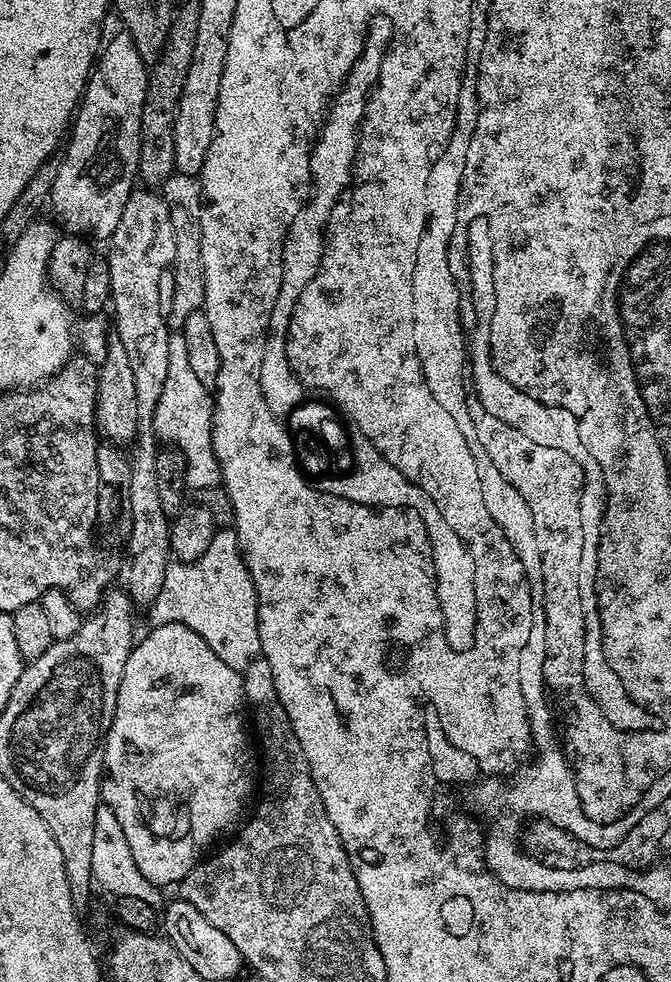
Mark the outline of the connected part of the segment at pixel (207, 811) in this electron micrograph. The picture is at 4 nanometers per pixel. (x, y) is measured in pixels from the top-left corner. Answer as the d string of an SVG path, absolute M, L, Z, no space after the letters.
M158 624L151 629L153 632L149 634L145 640L137 639L132 645L132 653L130 658L126 658L126 670L122 674L122 682L118 686L118 698L116 699L116 709L114 710L114 718L112 725L108 731L108 737L104 739L104 778L100 782L100 795L103 803L109 804L114 810L114 814L118 817L118 822L122 825L122 831L126 834L126 842L130 842L130 850L134 854L134 862L138 862L138 870L142 870L145 878L150 878L150 882L154 882L158 886L164 884L179 885L181 880L186 878L186 874L190 874L190 870L194 870L201 860L205 859L208 847L223 834L227 828L235 829L249 815L250 805L253 803L254 797L258 792L258 756L254 751L254 744L248 741L248 732L250 736L250 724L244 721L244 712L246 716L246 701L244 698L244 678L237 669L226 666L226 662L222 662L222 658L218 658L218 654L214 654L214 650L210 650L210 646L206 644L197 632L190 630L184 624Z

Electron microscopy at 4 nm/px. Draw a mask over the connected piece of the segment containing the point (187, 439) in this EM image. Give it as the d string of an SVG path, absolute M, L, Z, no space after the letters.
M183 334L170 335L170 370L166 374L166 384L162 386L162 396L158 398L156 407L156 435L165 445L177 448L186 458L186 485L189 489L199 490L222 484L212 441L213 407L213 393L202 386L201 380L190 367L186 338Z

